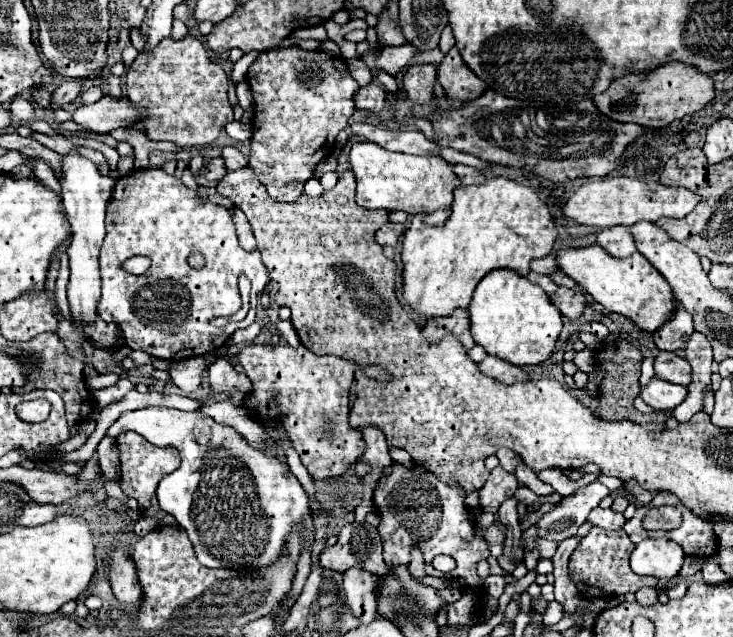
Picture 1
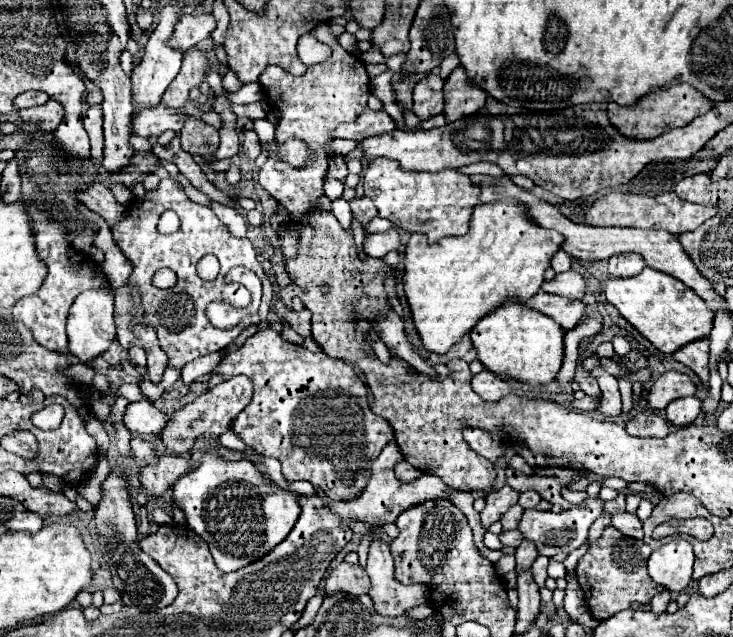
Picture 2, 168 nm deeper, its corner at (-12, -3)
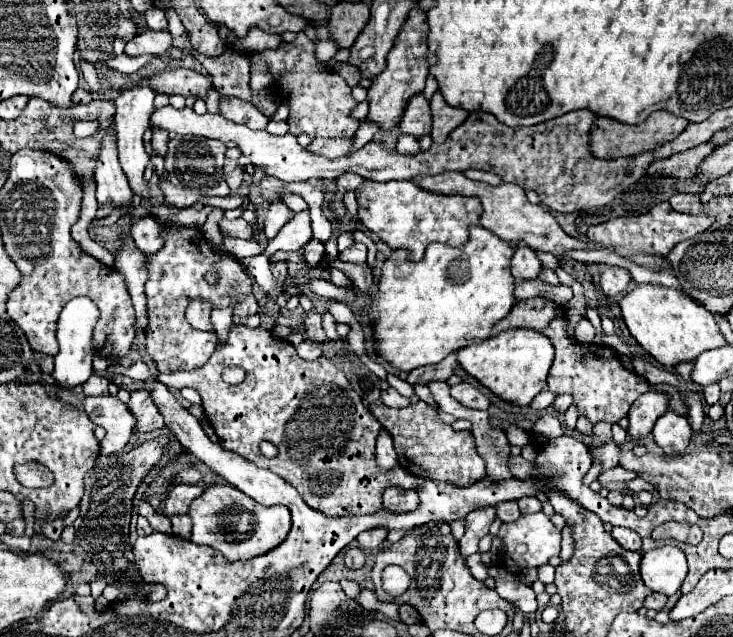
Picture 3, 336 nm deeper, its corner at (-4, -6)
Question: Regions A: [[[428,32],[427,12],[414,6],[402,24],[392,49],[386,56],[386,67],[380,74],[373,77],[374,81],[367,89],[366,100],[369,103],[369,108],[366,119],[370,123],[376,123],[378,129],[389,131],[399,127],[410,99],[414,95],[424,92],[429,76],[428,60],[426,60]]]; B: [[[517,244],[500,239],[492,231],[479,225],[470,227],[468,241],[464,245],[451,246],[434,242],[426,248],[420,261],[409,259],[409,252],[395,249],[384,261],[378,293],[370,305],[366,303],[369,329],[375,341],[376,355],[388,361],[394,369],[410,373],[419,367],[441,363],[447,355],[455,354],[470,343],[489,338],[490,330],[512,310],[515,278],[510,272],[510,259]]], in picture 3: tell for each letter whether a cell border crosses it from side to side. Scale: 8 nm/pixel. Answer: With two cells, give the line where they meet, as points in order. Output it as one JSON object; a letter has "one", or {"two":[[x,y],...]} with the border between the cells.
{"A":"one","B":"one"}

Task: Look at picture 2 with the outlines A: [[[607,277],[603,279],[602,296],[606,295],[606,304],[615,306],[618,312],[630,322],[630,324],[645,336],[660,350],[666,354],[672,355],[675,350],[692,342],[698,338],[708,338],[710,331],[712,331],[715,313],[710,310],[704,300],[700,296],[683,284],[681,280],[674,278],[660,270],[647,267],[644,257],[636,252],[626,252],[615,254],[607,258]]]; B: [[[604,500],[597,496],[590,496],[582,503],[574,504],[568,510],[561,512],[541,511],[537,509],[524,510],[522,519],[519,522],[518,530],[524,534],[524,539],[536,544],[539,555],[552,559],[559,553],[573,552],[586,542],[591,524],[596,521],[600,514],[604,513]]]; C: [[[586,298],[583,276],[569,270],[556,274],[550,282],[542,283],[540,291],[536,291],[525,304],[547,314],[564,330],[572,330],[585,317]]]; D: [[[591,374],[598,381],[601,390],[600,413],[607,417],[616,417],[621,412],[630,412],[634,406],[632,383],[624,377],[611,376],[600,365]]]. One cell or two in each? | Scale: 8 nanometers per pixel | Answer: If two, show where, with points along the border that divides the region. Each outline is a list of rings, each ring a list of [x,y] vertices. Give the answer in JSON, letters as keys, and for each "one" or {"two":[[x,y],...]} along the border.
{"A":{"two":[[646,267],[636,275],[629,275],[627,277],[608,274]]},"B":"one","C":{"two":[[540,289],[572,299],[585,300]]},"D":{"two":[[617,378],[619,395],[621,411]]}}

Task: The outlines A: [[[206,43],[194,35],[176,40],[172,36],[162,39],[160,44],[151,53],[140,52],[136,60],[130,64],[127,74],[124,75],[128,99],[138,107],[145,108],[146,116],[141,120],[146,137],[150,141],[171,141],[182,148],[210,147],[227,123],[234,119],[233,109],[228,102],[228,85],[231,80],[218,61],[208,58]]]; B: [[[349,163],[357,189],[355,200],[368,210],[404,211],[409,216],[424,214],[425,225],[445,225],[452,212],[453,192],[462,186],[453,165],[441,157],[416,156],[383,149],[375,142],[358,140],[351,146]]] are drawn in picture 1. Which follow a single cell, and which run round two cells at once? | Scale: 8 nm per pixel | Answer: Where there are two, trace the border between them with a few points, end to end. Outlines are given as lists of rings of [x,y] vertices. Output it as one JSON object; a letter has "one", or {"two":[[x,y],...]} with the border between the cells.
{"A":"one","B":"one"}

